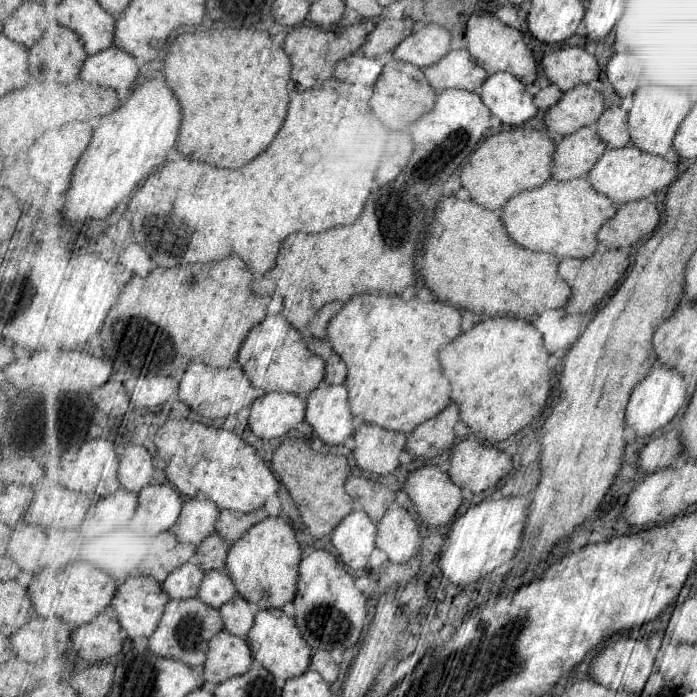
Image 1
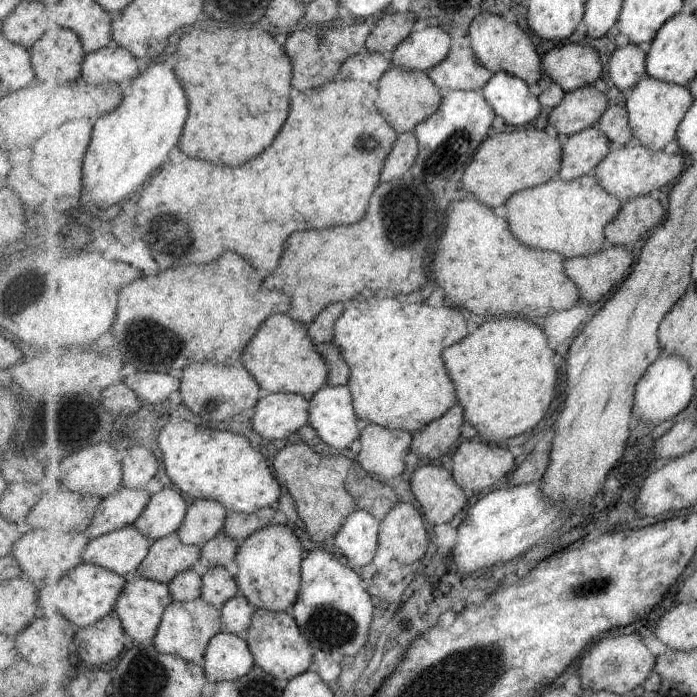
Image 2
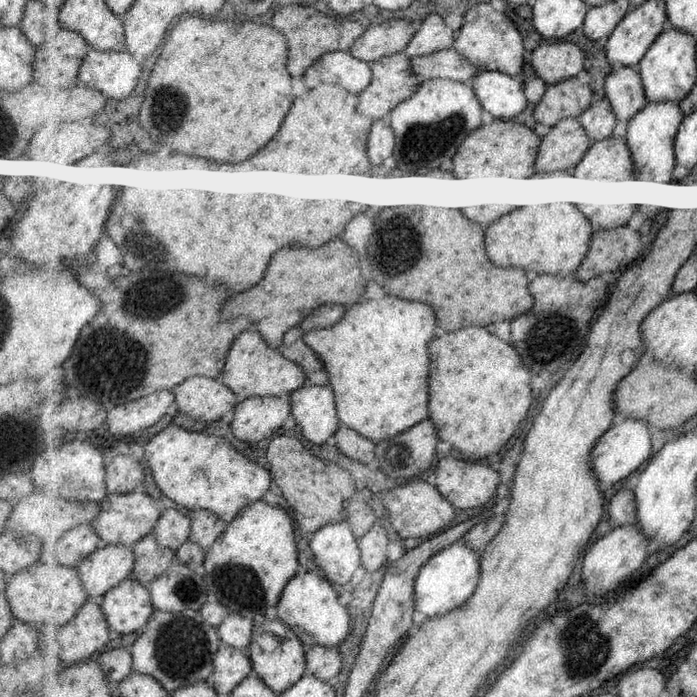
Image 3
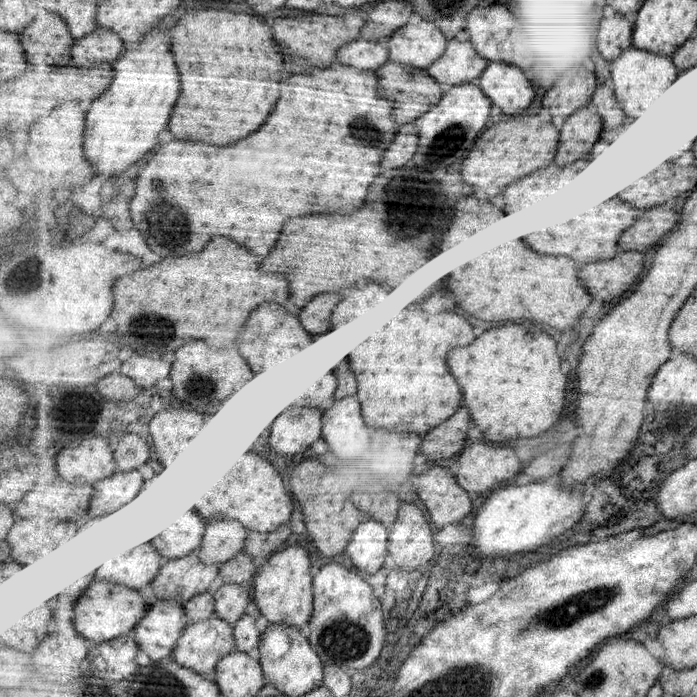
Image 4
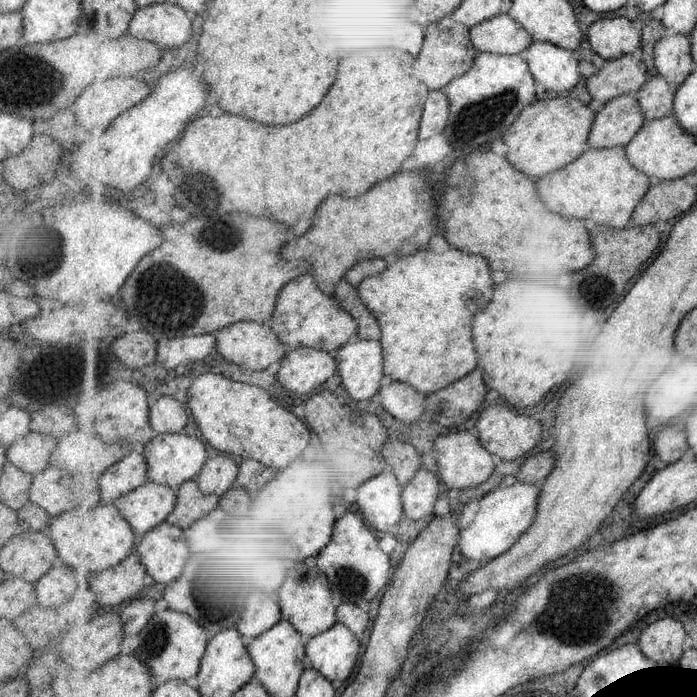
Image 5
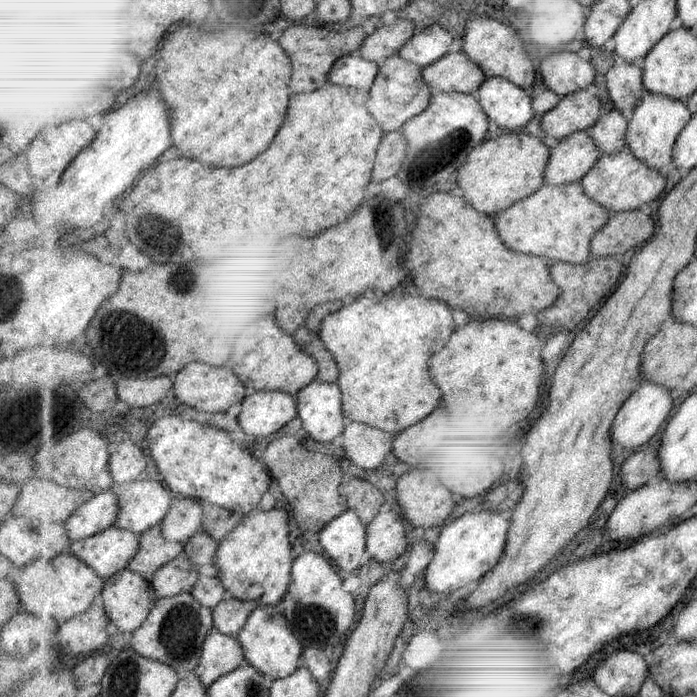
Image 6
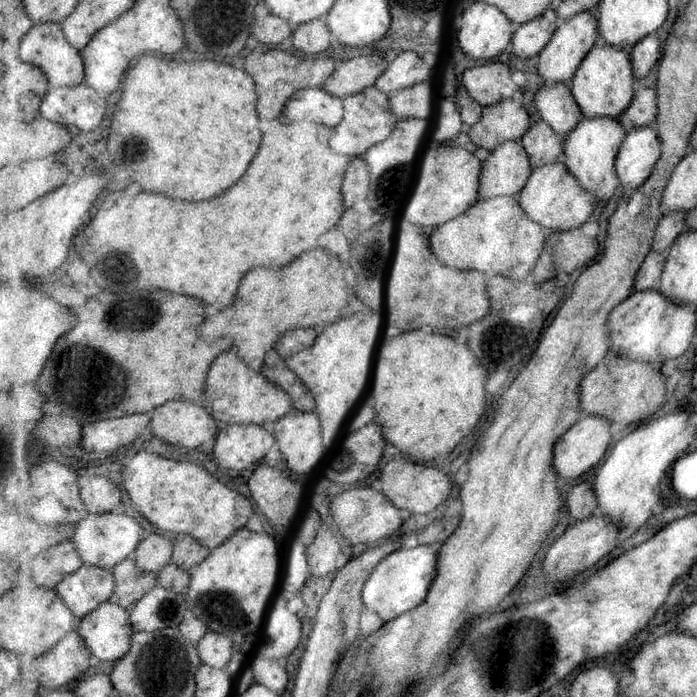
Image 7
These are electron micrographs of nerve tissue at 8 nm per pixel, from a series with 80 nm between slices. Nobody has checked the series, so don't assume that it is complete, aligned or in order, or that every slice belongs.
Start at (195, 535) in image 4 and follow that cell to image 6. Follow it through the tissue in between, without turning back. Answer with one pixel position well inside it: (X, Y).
(145, 503)

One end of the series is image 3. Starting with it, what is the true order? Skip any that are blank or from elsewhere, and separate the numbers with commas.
3, 7, 5, 6, 1, 2, 4

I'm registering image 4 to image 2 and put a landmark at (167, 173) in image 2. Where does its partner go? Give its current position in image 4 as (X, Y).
(157, 159)

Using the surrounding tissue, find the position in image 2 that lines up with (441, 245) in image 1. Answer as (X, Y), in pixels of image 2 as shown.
(441, 245)

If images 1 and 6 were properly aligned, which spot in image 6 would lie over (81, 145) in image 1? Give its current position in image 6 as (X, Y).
(80, 142)

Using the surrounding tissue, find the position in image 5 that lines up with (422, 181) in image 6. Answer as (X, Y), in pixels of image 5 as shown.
(470, 142)

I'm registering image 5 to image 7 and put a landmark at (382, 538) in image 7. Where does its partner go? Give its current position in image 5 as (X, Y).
(472, 484)

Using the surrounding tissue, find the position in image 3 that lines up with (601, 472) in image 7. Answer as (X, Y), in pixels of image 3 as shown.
(647, 467)

